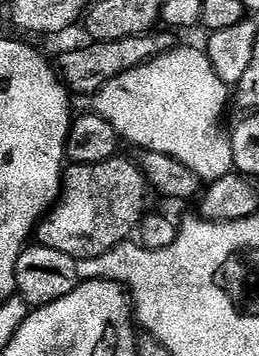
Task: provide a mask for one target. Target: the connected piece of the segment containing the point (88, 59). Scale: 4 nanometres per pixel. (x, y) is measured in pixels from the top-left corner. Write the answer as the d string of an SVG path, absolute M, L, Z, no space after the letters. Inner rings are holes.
M154 29L145 35L123 37L123 41L96 41L86 42L86 47L77 47L74 51L65 51L55 59L57 73L61 82L69 88L74 96L86 95L92 97L97 94L107 81L127 73L144 63L150 63L155 57L166 55L167 52L178 46L179 39L172 30ZM177 38L177 39L176 39Z

